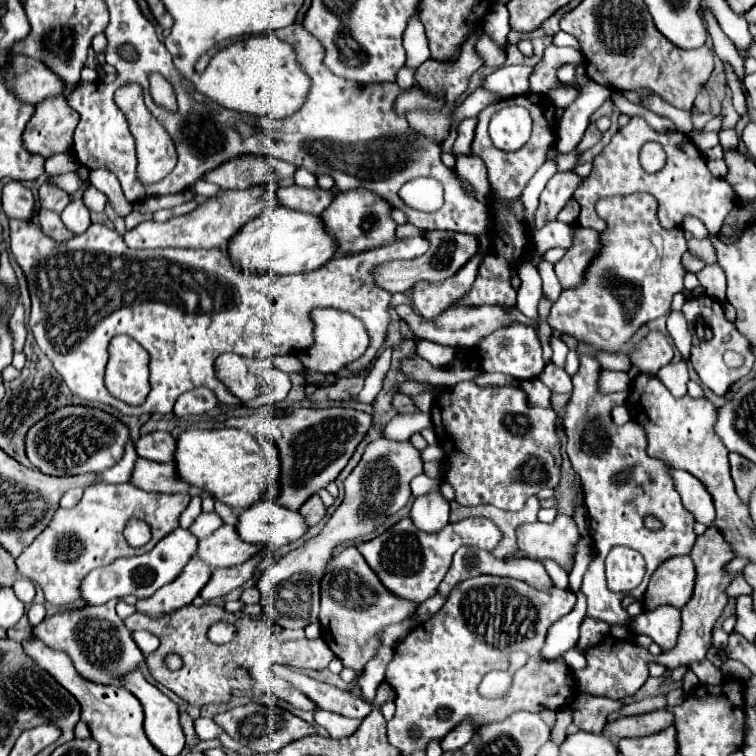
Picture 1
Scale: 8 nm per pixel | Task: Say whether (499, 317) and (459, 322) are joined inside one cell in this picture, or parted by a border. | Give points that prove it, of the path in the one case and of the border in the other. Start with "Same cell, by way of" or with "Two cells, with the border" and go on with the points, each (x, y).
Same cell, by way of (479, 315)

